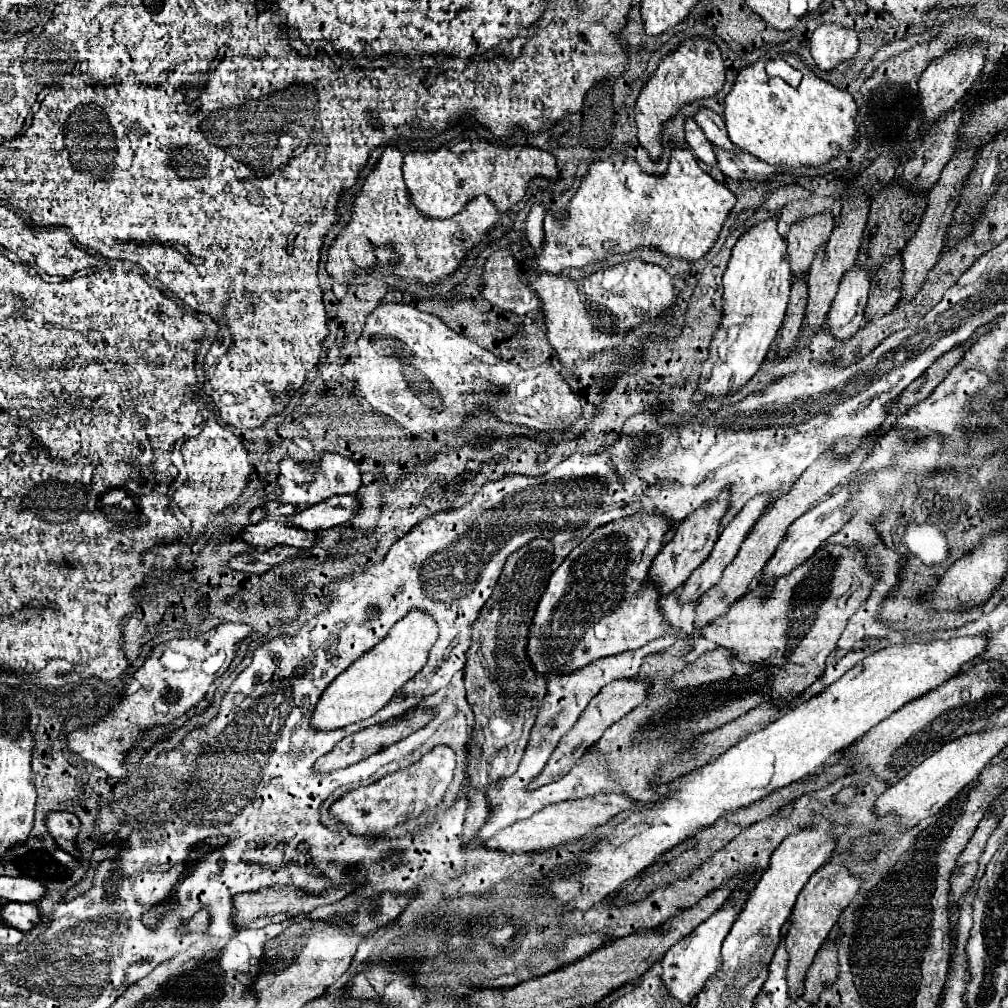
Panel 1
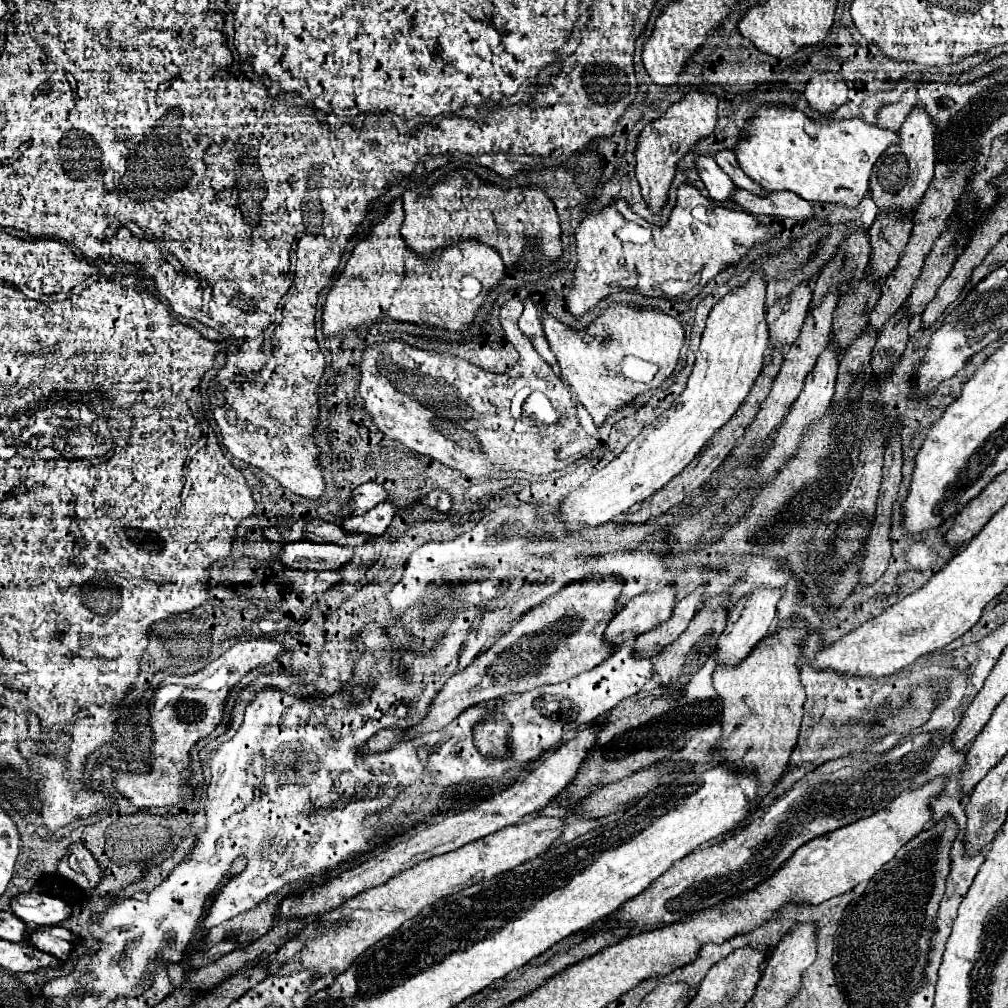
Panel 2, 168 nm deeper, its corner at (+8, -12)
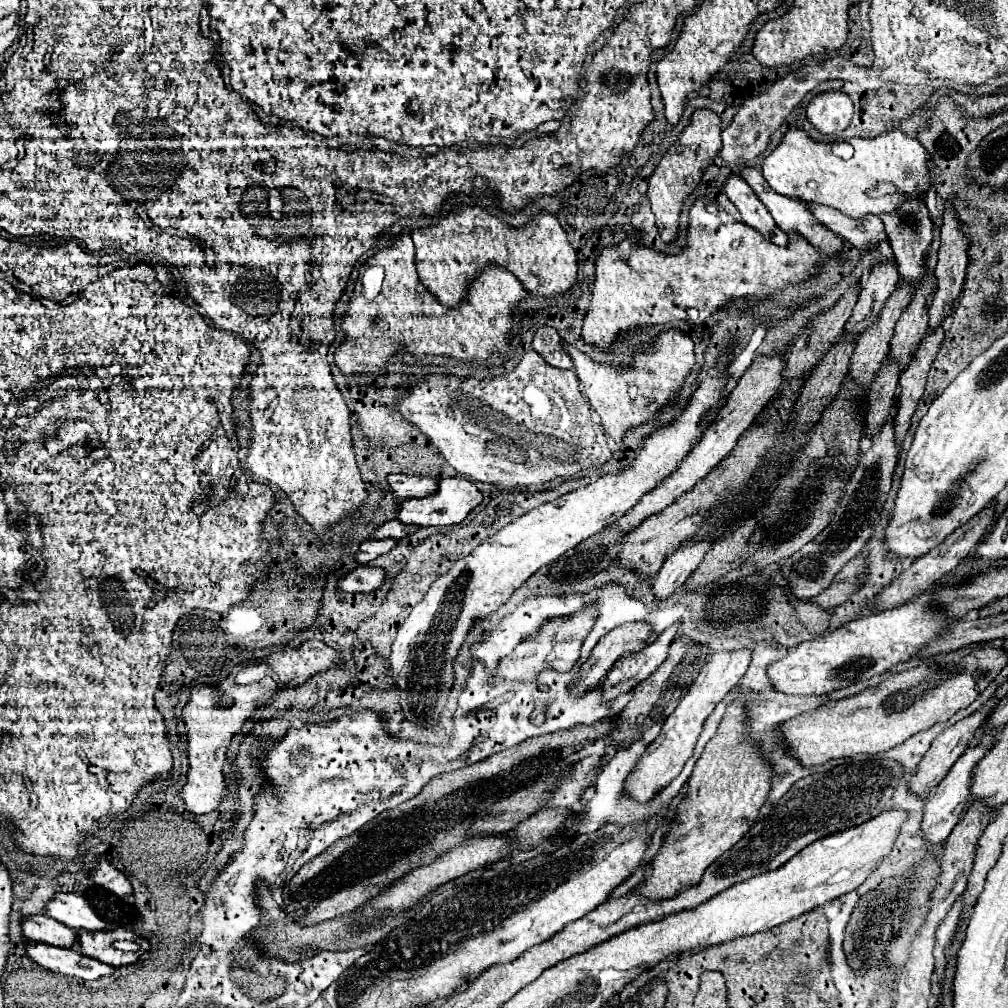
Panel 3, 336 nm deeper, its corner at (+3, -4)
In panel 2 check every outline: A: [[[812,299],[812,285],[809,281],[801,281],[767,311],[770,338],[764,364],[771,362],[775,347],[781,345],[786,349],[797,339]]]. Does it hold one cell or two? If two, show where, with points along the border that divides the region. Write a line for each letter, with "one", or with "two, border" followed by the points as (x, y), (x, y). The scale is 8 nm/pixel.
A: one

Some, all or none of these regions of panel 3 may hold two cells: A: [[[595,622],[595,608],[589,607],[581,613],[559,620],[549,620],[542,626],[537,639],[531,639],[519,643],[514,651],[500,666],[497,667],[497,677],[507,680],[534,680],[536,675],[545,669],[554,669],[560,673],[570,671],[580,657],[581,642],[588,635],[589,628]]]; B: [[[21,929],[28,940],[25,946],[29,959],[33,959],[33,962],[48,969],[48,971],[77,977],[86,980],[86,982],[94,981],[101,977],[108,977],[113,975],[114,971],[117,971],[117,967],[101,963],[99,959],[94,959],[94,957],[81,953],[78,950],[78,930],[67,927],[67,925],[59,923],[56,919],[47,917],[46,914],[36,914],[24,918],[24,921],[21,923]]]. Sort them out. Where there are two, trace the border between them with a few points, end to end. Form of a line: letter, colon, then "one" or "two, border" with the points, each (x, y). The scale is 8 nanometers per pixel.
A: one
B: two, border (28, 941), (35, 943), (44, 942), (52, 946), (67, 948), (77, 947)

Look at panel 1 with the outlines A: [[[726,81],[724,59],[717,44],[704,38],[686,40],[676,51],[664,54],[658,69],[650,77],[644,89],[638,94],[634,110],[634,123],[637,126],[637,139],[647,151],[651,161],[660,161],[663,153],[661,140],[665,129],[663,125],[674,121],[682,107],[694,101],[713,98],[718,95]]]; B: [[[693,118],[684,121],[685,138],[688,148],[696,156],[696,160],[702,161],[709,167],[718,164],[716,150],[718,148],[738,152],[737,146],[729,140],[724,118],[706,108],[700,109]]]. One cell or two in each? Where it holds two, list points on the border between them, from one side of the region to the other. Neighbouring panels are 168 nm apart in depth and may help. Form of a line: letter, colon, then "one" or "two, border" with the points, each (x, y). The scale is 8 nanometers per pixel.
A: one
B: two, border (694, 119), (703, 134), (716, 149)

